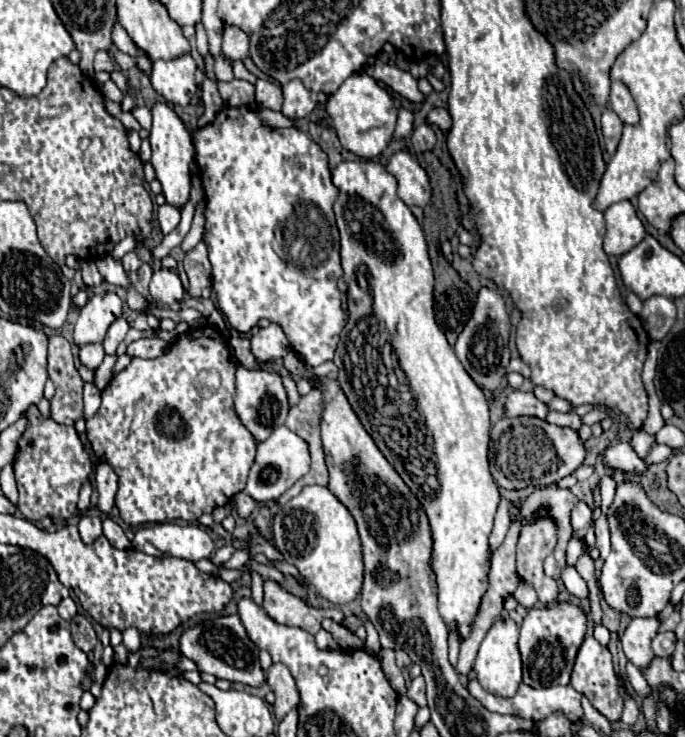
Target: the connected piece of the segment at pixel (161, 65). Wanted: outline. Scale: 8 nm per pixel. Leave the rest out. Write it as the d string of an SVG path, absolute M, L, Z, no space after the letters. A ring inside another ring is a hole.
M190 54L176 56L172 60L156 60L152 66L152 86L162 94L170 104L188 106L190 98L196 92L194 84L196 62Z

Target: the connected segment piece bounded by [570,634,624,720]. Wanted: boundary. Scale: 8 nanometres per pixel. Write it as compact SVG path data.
M586 634L582 646L578 648L578 654L576 654L576 662L574 662L574 670L572 670L572 680L570 684L588 696L588 700L592 702L592 706L604 714L608 720L618 720L620 714L622 714L622 708L624 708L624 702L616 690L616 674L612 670L612 656L608 652L606 646L598 644L594 640L592 634Z

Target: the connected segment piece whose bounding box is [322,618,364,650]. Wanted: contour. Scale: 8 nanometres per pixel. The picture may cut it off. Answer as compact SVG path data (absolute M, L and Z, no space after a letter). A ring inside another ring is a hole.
M324 618L322 620L322 628L326 632L332 634L332 638L336 640L336 644L342 648L342 650L358 650L364 646L364 642L360 638L356 638L348 628L344 628L342 624L336 624L332 618Z

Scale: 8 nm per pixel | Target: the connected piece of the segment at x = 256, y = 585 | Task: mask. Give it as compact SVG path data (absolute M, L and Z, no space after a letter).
M250 570L250 578L252 578L252 584L250 584L250 588L252 588L252 598L254 598L254 602L256 604L260 604L262 602L262 576L258 574L258 572L254 572L254 570Z

